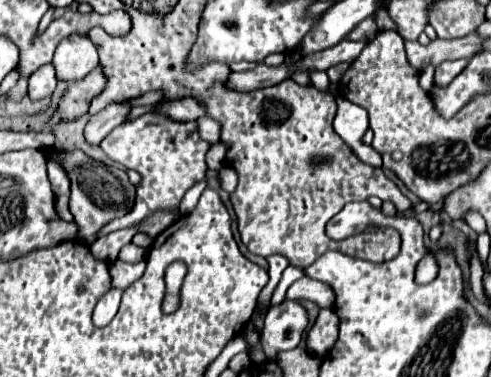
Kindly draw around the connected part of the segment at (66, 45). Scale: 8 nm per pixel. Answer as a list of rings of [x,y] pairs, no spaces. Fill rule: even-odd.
[[[72,34],[58,44],[52,64],[56,68],[58,80],[74,82],[98,66],[98,52],[88,36]]]

